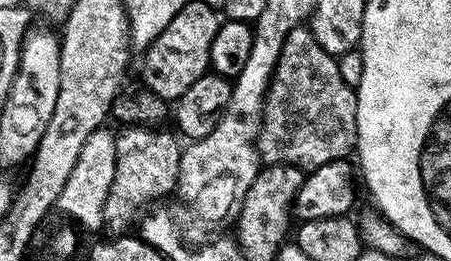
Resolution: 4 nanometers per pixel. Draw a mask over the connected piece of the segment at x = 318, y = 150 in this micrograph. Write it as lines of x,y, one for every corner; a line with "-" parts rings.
310,26
294,27
289,37
285,37
285,45
281,45
279,60
267,86
263,124
257,140
260,160
264,164
297,165
308,172
316,171
321,165
329,165
329,161
347,159
350,151
352,154
357,147
358,100
356,88
345,85
341,78
338,58
317,45
317,37
313,37

